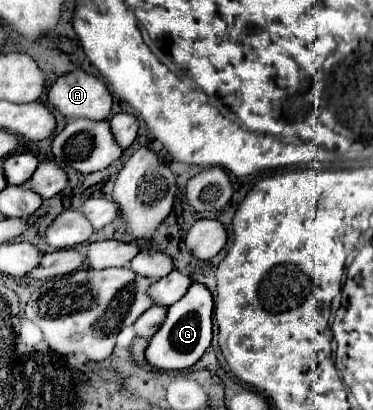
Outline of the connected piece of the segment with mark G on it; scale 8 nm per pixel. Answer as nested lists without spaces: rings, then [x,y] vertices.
[[[193,283],[187,289],[187,293],[167,309],[165,321],[161,323],[159,331],[151,337],[145,349],[145,359],[151,367],[163,371],[189,369],[203,357],[203,353],[211,345],[211,333],[213,333],[213,297],[207,287]]]

